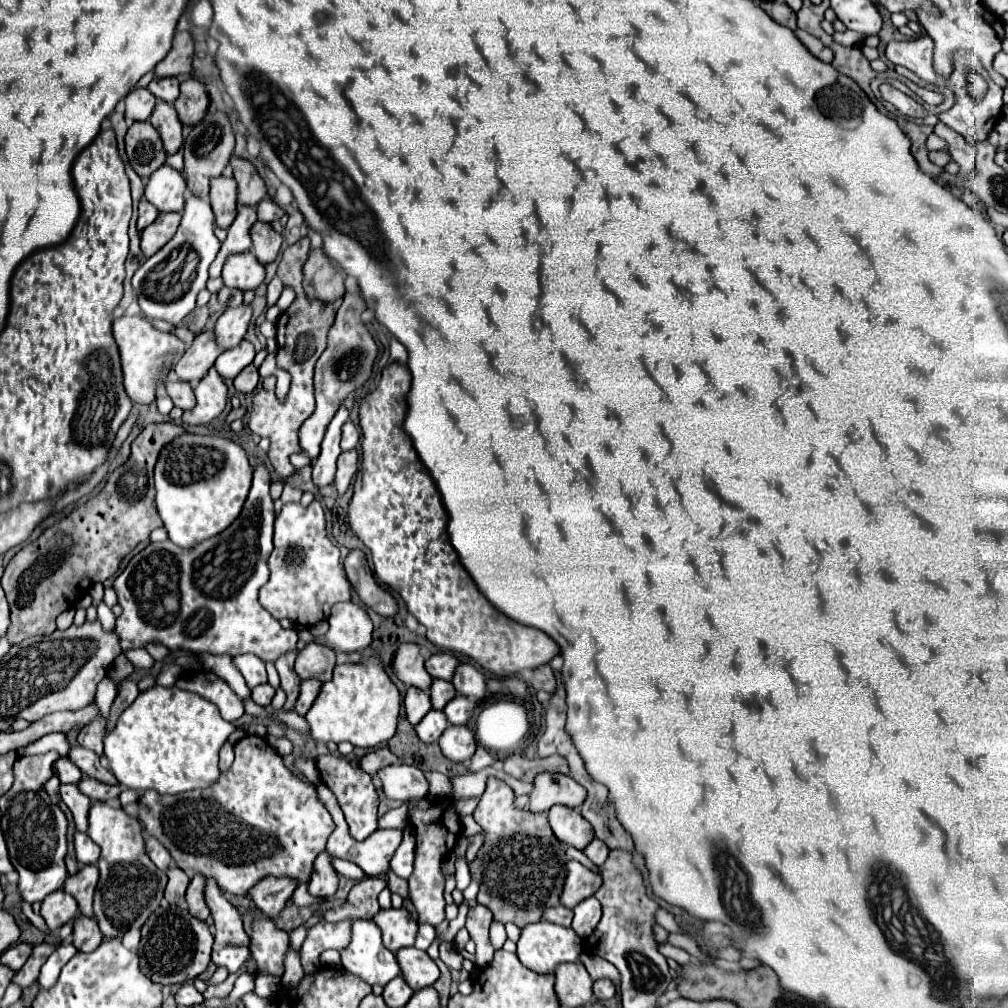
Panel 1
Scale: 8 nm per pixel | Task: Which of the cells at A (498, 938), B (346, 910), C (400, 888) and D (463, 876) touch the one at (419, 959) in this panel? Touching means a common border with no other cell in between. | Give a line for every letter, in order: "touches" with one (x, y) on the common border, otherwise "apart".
A: apart
B: apart
C: apart
D: apart

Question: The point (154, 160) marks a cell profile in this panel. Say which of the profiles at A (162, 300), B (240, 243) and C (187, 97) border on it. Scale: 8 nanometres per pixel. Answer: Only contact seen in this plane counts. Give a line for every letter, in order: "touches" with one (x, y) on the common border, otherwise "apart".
A: apart
B: apart
C: apart

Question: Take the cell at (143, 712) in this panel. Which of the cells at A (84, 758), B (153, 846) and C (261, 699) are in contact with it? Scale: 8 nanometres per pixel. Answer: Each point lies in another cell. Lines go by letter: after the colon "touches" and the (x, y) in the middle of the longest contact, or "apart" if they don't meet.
A: touches (113, 774)
B: apart
C: apart

